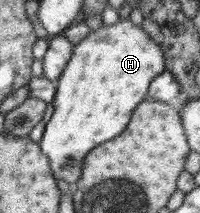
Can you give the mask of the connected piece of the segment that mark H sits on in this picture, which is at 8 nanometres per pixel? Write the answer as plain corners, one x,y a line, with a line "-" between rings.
120,18
119,22
92,30
89,36
85,36
76,44
66,68
57,80
57,91
52,101
53,116
47,122
45,133
39,143
41,149
49,156
50,168
55,170
55,178
65,180
74,187
82,176
87,154
105,140
119,136
127,128
131,114
145,100
151,81
165,70
166,56
162,47
157,46
141,28
137,28
137,25
127,18

